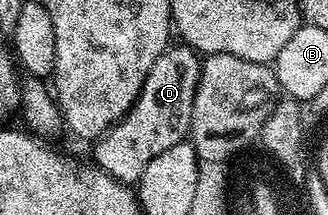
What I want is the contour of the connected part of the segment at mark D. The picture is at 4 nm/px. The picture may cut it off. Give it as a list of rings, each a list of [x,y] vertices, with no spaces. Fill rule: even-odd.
[[[183,43],[173,44],[162,55],[158,55],[130,111],[93,144],[96,145],[92,149],[95,168],[116,181],[136,183],[142,171],[146,171],[146,163],[150,163],[150,159],[162,155],[162,151],[170,151],[170,147],[185,140],[192,128],[192,108],[200,82],[201,64],[196,50],[189,49]]]

